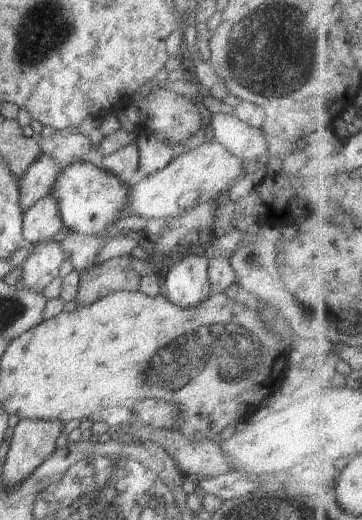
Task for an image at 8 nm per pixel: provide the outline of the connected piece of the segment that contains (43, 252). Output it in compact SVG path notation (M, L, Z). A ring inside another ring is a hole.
M58 238L41 241L33 245L31 255L21 267L23 288L43 292L55 278L59 277L61 265L65 262L65 253L59 245Z

